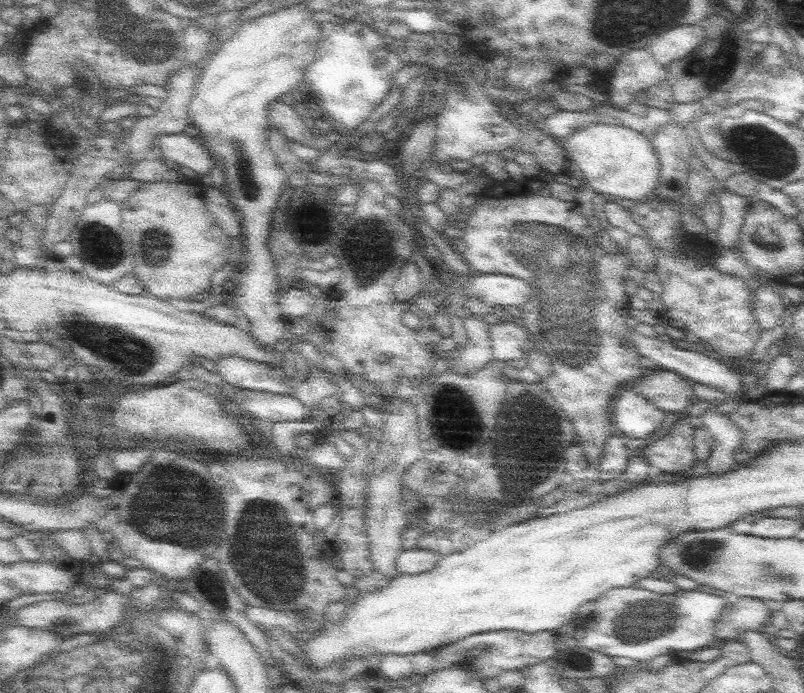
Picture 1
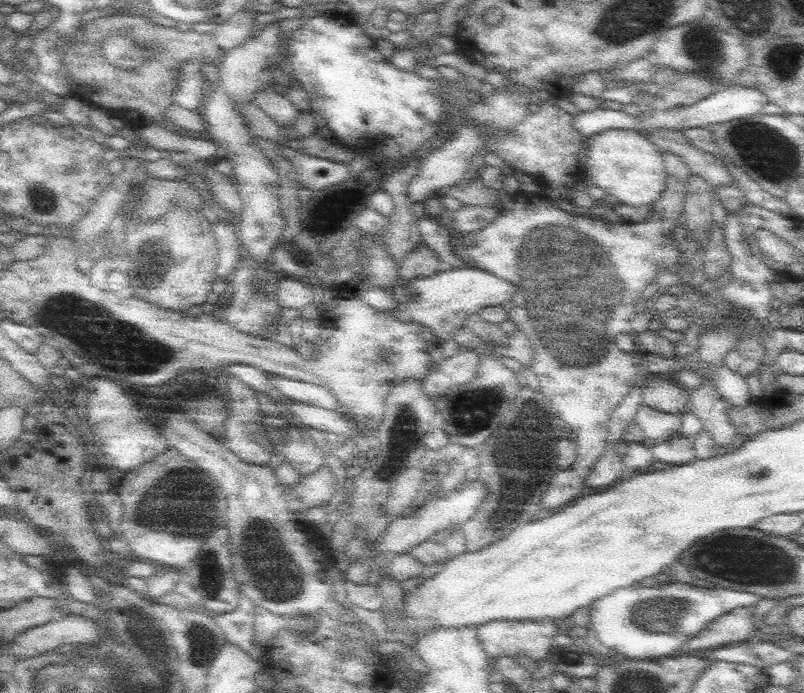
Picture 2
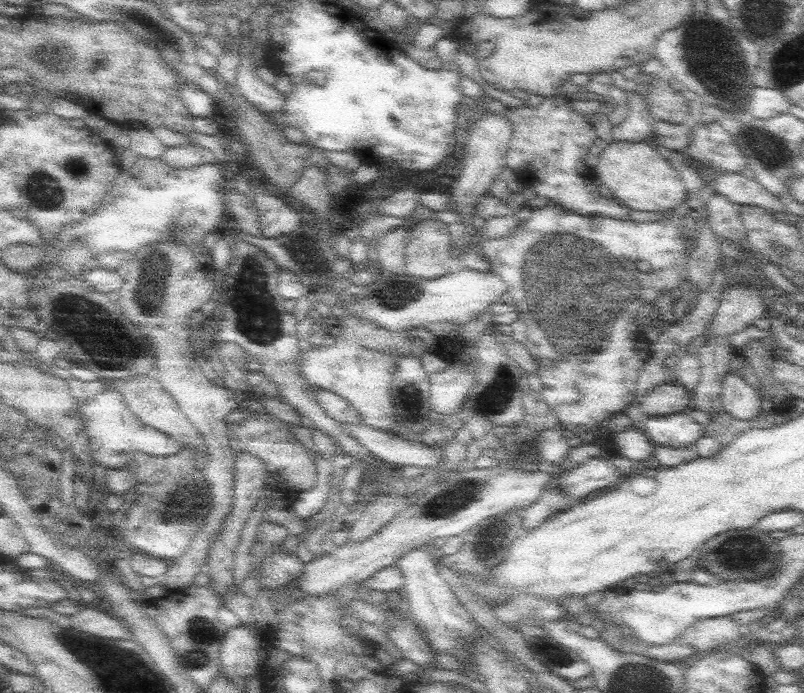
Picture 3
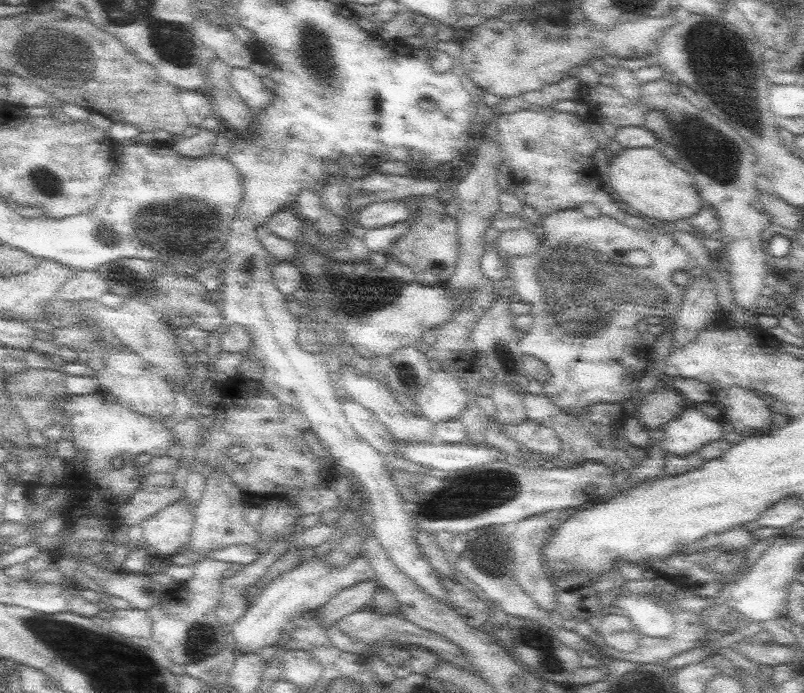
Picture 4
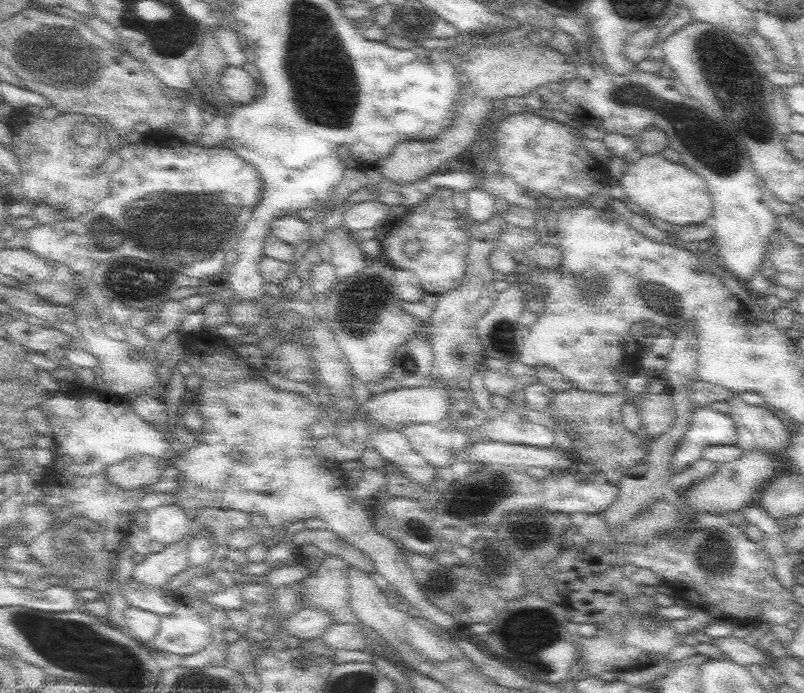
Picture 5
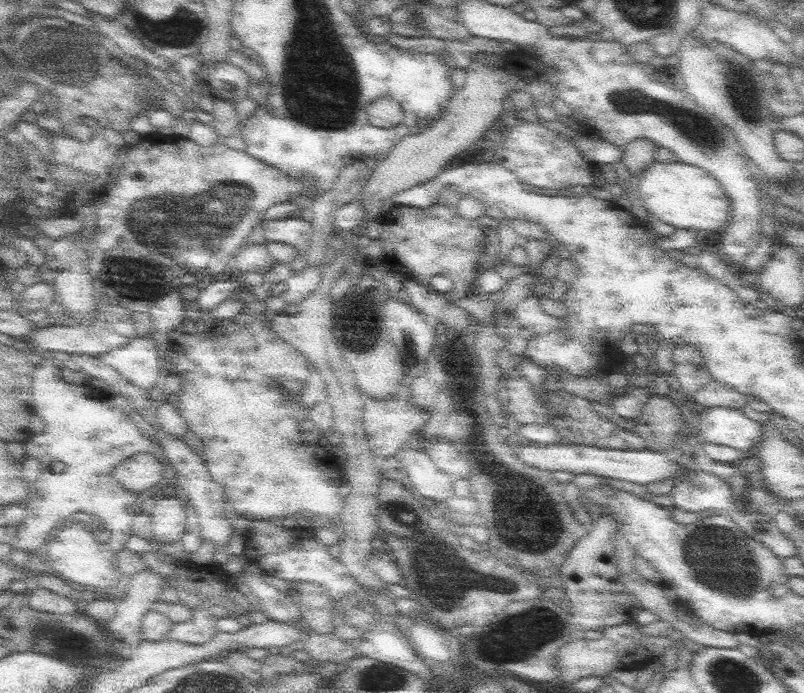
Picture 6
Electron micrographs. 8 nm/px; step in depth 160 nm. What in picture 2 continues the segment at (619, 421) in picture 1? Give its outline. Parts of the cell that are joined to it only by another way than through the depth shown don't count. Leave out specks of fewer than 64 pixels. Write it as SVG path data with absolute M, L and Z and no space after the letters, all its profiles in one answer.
M644 403L636 413L635 423L644 432L647 443L650 445L682 435L681 414L662 412L656 408L650 408Z

